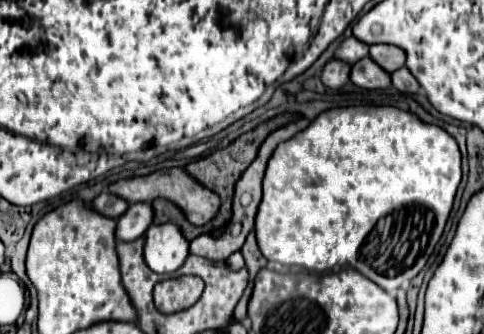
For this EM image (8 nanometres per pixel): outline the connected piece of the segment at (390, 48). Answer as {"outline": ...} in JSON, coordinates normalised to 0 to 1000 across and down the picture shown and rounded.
{"outline":[[[767,135],[762,165],[800,219],[812,219],[837,195],[837,159],[816,135]]]}

